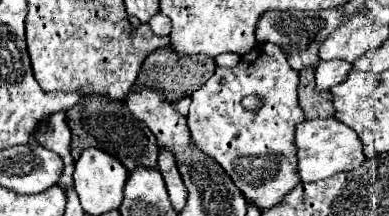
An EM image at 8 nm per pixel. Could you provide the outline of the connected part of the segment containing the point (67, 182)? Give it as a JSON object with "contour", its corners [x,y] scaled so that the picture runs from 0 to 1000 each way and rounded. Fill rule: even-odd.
{"contour":[[[147,519],[136,537],[121,546],[121,565],[105,565],[105,583],[95,583],[90,602],[90,648],[100,676],[136,694],[141,713],[157,722],[162,741],[162,806],[147,833],[147,861],[157,880],[188,880],[188,787],[193,787],[193,741],[183,722],[183,602],[172,574],[172,537],[167,519]]]}

